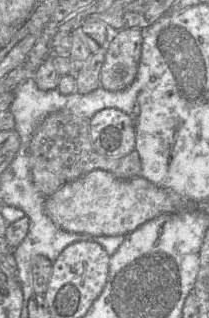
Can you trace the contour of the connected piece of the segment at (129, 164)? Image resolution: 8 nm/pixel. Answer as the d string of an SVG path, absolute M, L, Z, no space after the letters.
M62 110L49 114L36 127L29 145L29 164L34 186L45 197L95 169L108 171L119 179L141 176L141 160L136 149L122 157L108 157L94 149L89 121L71 111Z

